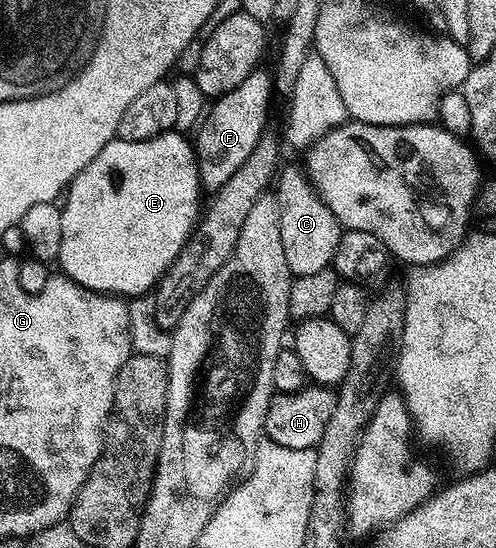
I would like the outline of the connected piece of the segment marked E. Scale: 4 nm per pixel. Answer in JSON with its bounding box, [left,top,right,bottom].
[57,130,204,298]

